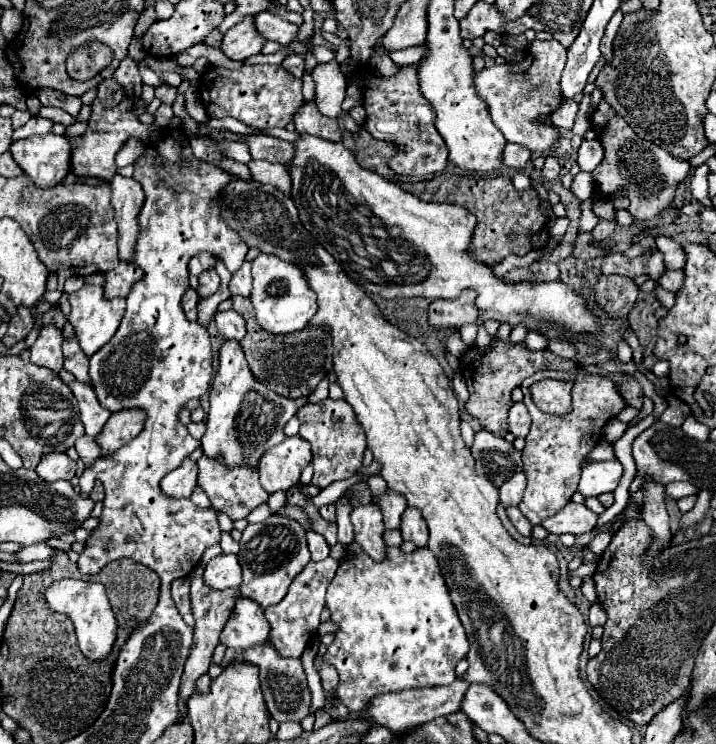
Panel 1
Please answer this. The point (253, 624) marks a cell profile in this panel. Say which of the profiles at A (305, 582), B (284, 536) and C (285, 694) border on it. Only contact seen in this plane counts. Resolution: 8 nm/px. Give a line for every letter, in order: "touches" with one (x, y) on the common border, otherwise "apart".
A: touches (268, 623)
B: touches (253, 600)
C: touches (255, 645)

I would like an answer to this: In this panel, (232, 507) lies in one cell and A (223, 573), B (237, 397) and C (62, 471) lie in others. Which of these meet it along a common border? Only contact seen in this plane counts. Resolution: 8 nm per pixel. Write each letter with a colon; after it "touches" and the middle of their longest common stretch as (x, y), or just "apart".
A: apart
B: touches (225, 465)
C: apart

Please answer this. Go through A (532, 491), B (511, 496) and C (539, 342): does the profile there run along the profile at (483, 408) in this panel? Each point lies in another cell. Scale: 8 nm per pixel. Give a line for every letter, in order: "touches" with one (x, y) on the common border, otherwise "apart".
A: touches (547, 369)
B: apart
C: touches (533, 350)

